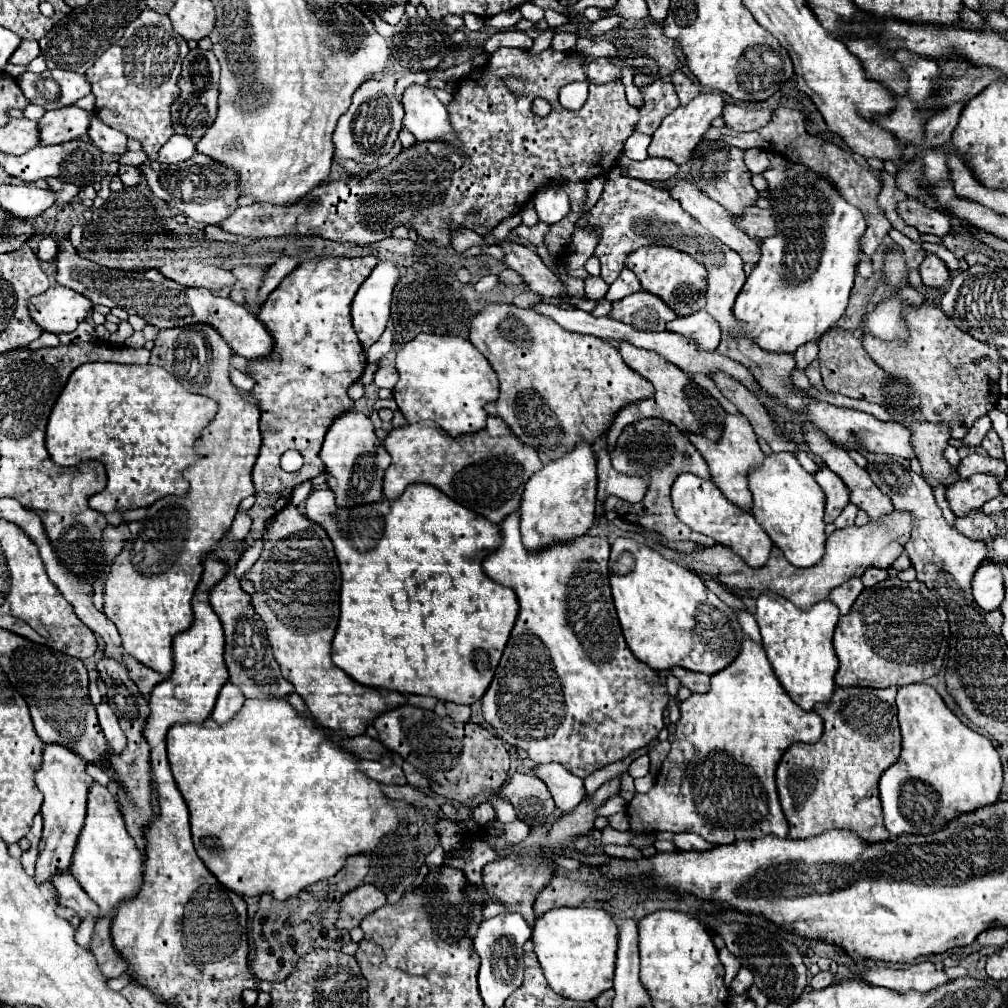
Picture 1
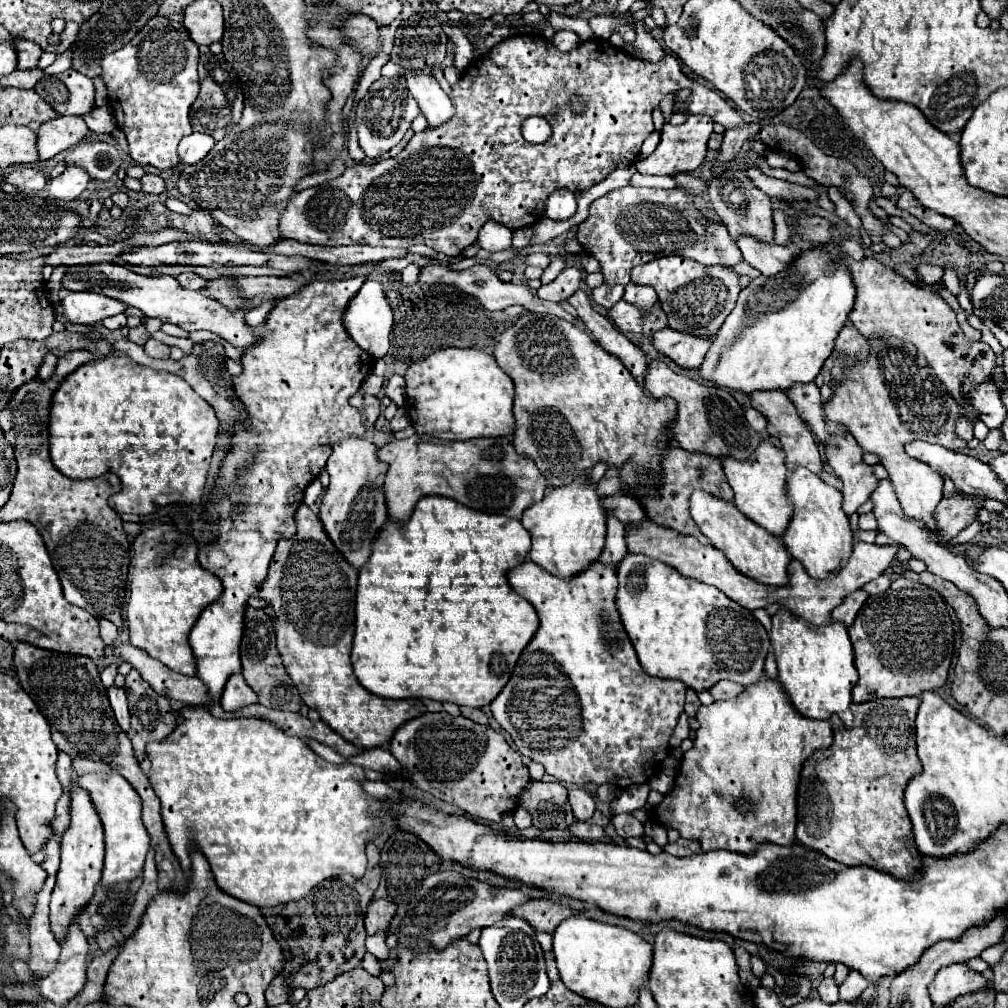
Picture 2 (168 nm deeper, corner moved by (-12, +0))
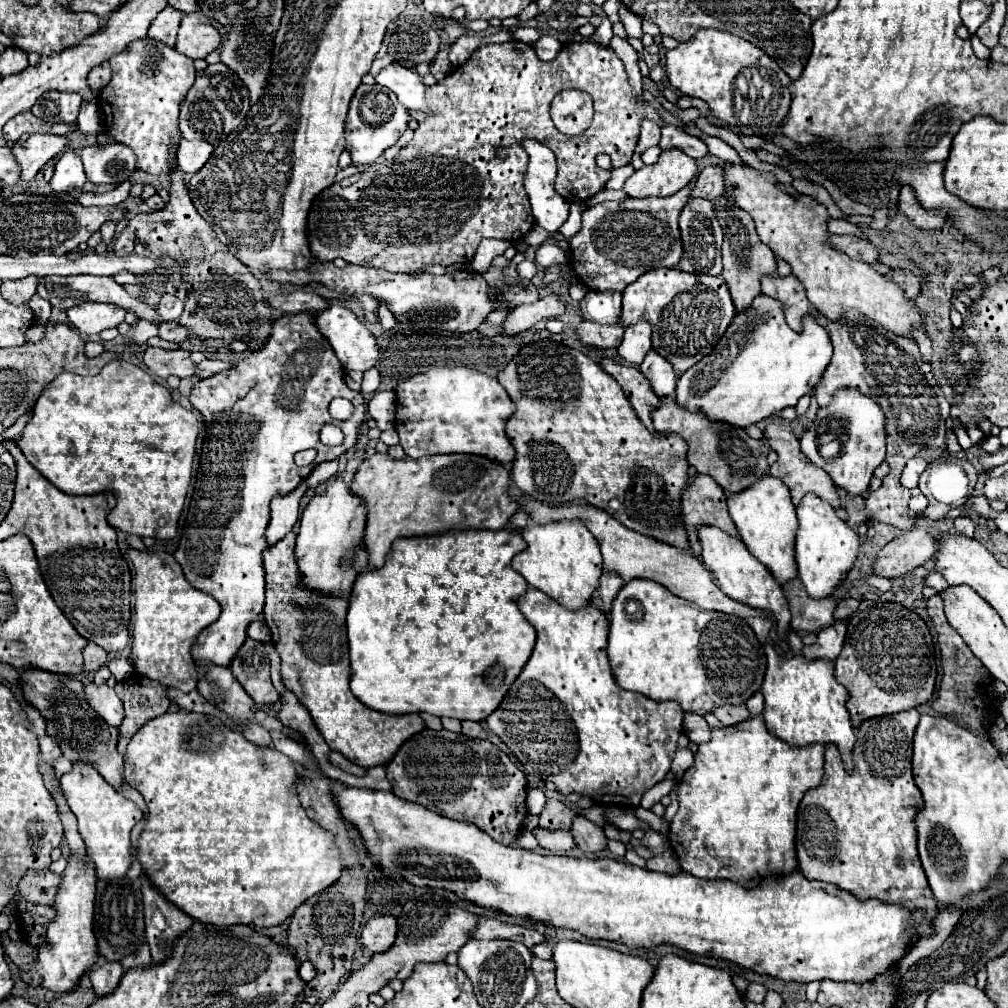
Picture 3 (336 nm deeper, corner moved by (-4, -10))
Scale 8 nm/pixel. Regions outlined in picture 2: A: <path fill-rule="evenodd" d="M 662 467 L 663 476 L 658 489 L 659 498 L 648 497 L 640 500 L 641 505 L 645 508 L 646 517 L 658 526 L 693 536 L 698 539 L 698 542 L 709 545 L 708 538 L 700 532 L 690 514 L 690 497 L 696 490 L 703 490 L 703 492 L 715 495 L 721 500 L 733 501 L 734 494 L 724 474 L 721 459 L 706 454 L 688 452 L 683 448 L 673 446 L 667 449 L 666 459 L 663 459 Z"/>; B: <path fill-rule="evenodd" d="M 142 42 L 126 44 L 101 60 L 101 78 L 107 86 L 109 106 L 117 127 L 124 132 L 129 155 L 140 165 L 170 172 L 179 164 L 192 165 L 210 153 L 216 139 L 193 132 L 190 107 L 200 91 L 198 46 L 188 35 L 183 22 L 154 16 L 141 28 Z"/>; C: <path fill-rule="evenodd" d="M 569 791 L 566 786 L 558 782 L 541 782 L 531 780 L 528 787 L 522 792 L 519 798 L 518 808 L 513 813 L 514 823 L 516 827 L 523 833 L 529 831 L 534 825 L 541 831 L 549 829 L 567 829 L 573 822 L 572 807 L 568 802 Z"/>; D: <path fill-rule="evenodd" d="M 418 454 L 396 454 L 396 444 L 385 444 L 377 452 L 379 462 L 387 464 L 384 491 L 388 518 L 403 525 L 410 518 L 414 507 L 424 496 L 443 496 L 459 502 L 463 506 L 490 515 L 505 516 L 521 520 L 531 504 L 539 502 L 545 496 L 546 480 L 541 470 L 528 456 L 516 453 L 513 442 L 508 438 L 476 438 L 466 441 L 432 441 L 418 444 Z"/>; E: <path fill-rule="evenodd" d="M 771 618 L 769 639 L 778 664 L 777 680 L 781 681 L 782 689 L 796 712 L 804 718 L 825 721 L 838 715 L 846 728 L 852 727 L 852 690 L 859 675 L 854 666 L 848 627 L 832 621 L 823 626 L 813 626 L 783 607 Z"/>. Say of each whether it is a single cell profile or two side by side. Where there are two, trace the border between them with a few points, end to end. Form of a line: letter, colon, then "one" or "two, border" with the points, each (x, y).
A: one
B: two, border (192, 131), (177, 145), (177, 153), (181, 162)
C: two, border (518, 805), (523, 805), (530, 812), (533, 824)
D: one
E: one

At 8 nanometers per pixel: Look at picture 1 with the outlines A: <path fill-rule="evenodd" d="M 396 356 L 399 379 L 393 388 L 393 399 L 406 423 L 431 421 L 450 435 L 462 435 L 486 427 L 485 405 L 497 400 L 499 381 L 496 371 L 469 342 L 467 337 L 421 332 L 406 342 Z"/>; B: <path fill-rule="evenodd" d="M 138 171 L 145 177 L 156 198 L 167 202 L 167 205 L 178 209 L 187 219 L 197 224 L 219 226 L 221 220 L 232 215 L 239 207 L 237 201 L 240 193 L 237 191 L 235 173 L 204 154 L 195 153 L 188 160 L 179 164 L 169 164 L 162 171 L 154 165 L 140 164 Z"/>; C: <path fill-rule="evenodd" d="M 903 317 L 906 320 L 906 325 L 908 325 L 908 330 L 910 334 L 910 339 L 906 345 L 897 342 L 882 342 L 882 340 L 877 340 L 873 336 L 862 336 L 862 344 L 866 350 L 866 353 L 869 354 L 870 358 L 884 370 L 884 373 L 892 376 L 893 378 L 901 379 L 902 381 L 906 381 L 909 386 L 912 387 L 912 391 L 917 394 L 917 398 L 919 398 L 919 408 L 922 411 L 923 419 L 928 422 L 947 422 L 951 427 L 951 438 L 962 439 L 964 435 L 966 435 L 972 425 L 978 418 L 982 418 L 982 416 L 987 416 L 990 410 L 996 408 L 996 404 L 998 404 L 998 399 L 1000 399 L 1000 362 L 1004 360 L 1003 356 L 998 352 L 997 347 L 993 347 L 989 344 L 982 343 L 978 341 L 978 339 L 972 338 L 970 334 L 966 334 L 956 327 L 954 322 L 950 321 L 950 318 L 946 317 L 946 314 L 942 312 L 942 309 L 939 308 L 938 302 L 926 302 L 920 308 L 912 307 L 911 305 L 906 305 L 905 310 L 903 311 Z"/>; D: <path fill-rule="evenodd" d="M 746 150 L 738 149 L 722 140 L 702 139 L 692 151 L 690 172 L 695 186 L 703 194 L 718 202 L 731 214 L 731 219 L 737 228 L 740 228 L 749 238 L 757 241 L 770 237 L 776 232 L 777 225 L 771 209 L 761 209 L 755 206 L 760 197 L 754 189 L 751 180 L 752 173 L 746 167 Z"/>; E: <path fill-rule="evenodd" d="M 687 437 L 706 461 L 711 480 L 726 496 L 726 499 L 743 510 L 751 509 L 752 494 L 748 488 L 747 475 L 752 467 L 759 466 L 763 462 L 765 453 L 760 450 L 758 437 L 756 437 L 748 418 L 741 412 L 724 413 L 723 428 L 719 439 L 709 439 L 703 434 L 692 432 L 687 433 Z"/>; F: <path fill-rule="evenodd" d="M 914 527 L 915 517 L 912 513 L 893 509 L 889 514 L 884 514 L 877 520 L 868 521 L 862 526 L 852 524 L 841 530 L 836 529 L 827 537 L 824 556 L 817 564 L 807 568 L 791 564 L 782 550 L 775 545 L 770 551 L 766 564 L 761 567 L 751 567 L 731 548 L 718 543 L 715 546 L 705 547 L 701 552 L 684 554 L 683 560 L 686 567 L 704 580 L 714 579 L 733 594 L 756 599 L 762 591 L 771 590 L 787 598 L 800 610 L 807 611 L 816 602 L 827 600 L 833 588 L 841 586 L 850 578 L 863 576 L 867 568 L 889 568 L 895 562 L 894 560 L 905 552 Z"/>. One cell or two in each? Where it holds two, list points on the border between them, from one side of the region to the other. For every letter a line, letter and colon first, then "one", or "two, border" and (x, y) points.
A: one
B: one
C: one
D: two, border (754, 205), (747, 206), (737, 216), (731, 215)
E: one
F: one

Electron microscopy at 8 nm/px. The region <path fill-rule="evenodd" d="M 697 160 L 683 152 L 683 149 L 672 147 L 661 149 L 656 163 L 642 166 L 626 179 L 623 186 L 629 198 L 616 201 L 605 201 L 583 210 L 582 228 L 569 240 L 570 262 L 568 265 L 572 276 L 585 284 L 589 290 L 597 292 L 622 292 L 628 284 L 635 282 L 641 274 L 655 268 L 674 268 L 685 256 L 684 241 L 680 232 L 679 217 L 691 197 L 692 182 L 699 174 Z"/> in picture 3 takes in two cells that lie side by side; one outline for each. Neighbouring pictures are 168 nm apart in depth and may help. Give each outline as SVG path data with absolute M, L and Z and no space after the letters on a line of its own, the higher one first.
M681 148L661 149L656 163L635 170L623 190L632 198L671 196L694 182L699 174L696 162Z
M692 184L671 196L605 201L583 210L582 228L569 240L572 276L597 292L622 292L641 274L655 268L674 268L685 256L679 217L691 197Z

